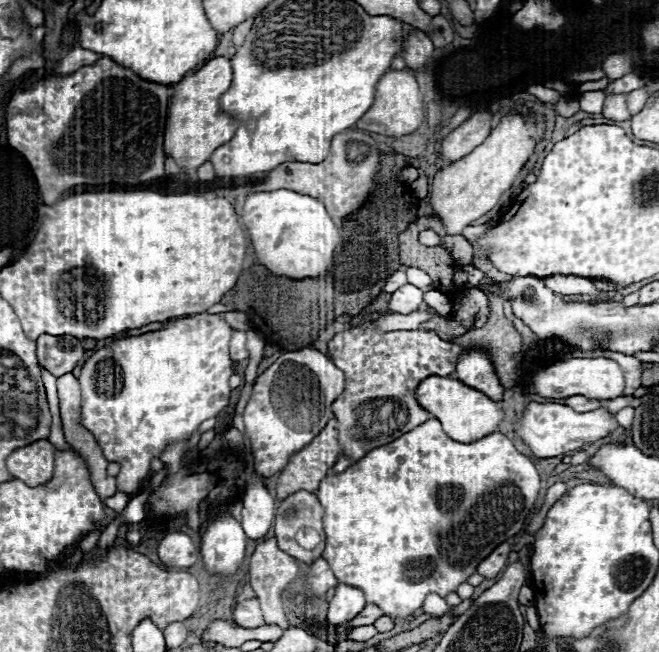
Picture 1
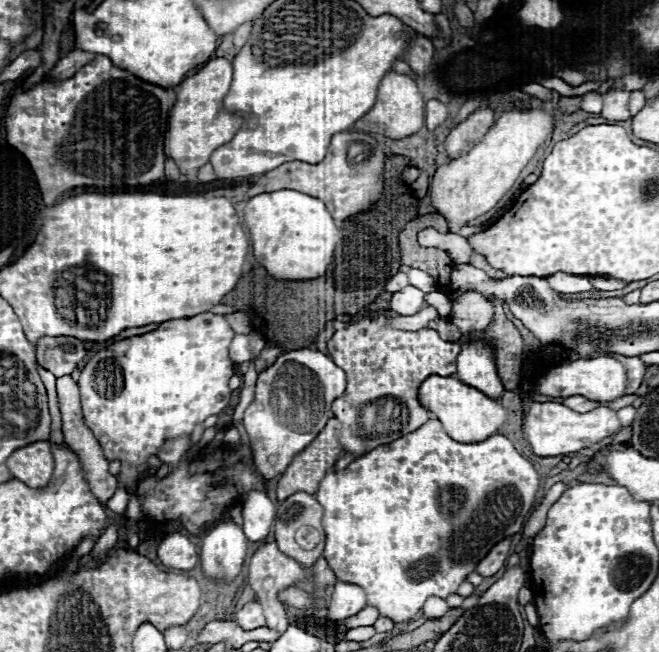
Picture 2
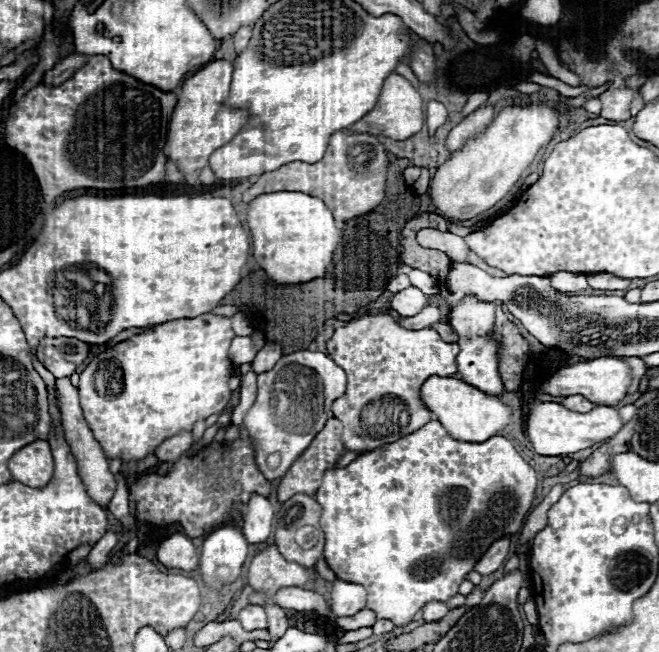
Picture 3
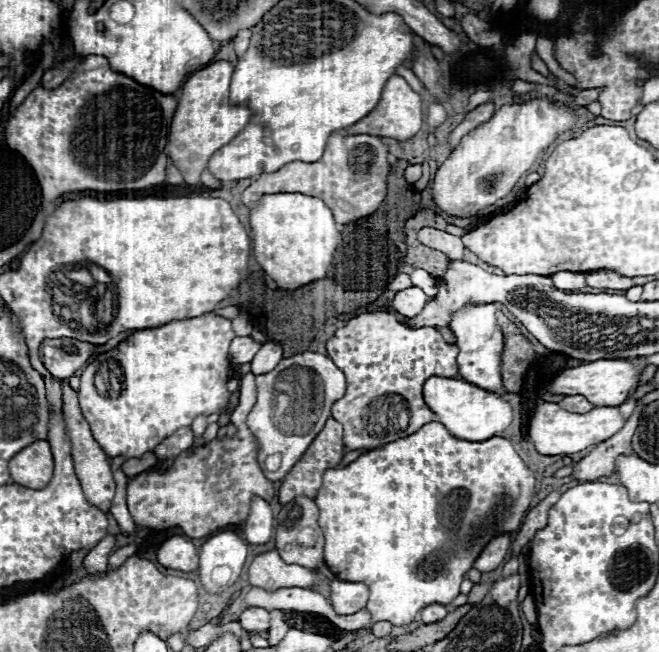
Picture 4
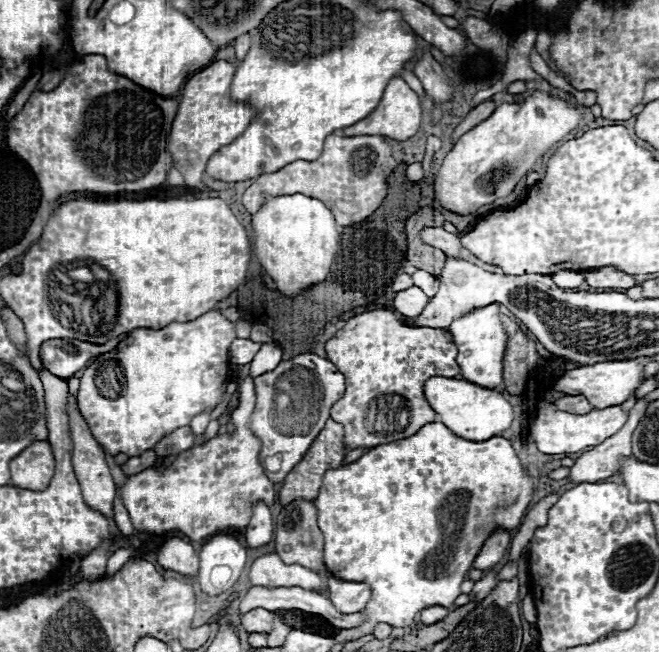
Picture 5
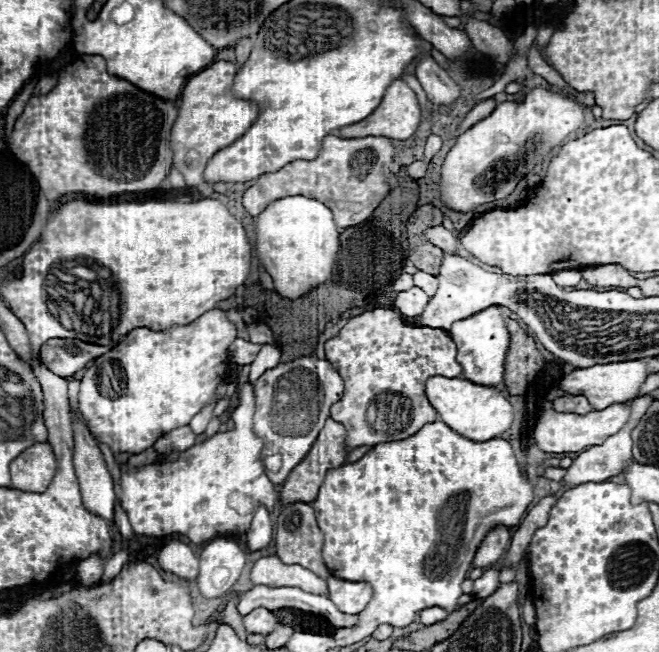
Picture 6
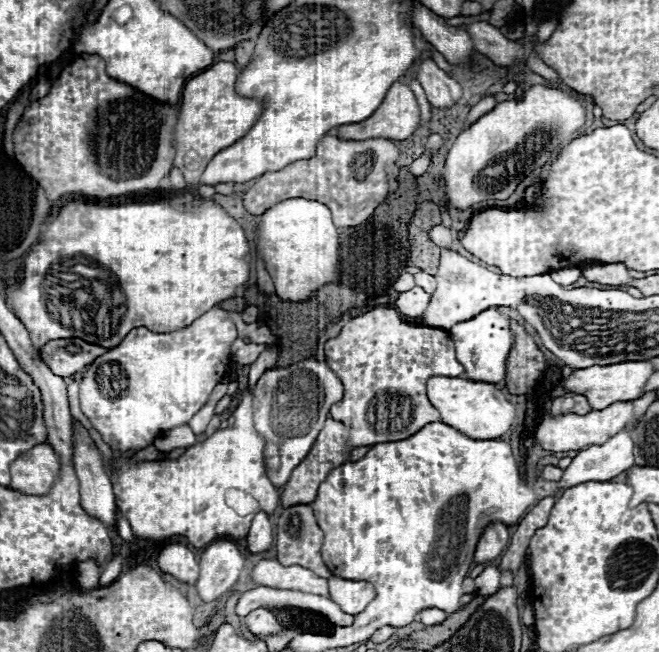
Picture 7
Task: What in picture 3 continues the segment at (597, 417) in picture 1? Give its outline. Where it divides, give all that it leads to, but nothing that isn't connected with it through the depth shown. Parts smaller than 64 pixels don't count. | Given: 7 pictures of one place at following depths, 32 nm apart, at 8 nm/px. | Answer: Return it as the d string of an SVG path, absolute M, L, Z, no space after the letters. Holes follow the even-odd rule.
M538 402L532 406L530 416L526 420L526 434L540 456L566 456L608 440L622 426L624 422L620 420L618 410L612 406L596 406L594 410L580 414L566 410L556 402Z

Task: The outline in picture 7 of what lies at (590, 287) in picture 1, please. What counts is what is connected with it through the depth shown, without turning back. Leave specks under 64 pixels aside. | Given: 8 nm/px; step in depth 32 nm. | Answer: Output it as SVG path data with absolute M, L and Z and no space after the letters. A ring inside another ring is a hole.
M568 266L568 268L560 268L560 270L552 270L552 272L550 272L550 276L552 276L558 284L562 284L562 286L574 284L580 274L582 274L582 270L576 268L576 266Z

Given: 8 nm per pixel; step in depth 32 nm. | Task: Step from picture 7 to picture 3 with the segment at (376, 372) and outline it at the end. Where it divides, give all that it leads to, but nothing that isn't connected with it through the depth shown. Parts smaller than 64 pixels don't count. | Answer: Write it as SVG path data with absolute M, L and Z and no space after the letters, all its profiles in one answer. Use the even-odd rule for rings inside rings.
M366 314L338 328L328 342L328 352L348 376L346 394L332 404L334 418L344 424L344 448L352 452L368 452L400 440L396 434L400 434L408 422L410 428L406 428L406 436L434 420L434 414L420 400L420 388L430 376L456 374L456 356L460 348L458 344L444 342L434 328L406 330L398 326L390 314Z

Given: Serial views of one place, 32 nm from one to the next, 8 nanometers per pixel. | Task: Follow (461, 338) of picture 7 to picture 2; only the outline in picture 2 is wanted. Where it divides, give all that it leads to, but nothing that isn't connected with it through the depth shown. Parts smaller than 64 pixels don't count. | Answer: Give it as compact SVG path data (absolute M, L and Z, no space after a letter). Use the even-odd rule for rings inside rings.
M468 292L452 306L450 322L460 330L462 336L478 334L488 330L494 318L494 304L476 292ZM474 338L468 342L460 342L462 352L458 354L458 378L464 384L486 392L490 398L500 398L504 386L496 372L494 346L484 338Z

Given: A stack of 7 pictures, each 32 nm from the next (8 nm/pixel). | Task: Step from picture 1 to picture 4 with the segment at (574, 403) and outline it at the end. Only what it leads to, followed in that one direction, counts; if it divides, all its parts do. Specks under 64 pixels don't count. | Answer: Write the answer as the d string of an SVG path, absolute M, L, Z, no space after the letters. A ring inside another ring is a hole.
M564 396L564 400L560 400L558 406L560 406L562 410L576 412L576 414L586 414L586 412L590 412L590 410L594 408L584 396Z

